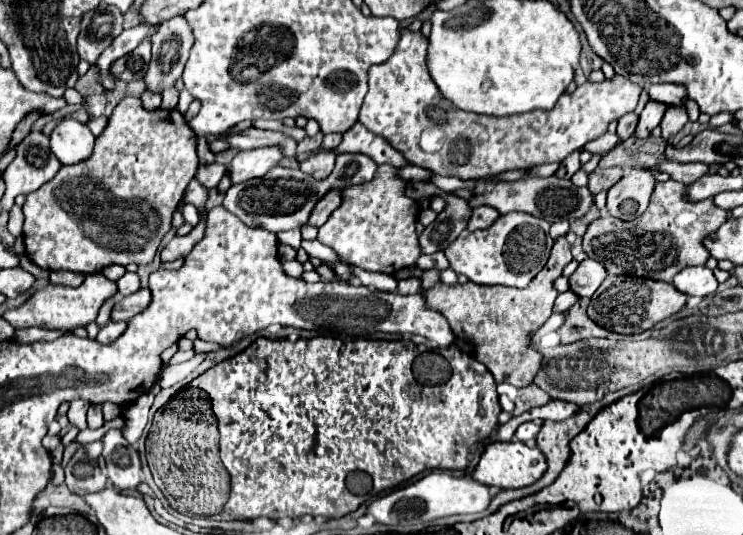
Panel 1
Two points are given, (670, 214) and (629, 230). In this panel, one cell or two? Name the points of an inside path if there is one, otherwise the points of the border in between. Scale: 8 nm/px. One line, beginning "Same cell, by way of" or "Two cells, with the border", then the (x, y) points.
Same cell, by way of (651, 225)

